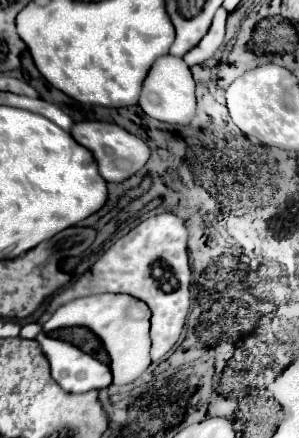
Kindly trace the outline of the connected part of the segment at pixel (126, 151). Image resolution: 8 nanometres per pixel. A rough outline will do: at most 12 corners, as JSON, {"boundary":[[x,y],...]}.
{"boundary":[[78,122],[70,134],[92,152],[106,182],[124,182],[150,148],[118,124]]}

